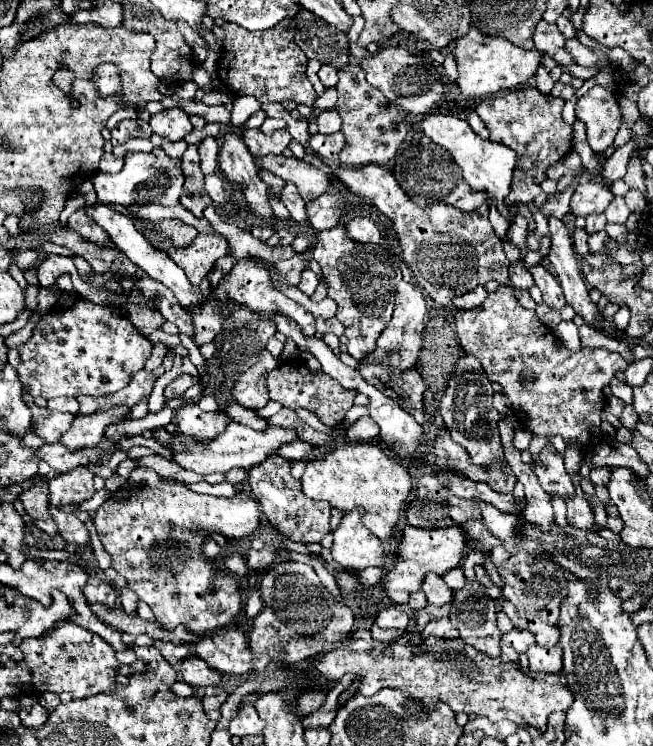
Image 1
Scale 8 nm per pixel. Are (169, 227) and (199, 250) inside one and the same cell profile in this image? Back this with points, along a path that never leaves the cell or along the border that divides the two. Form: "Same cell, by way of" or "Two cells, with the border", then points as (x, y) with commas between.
Two cells, with the border (160, 236), (169, 238), (169, 240), (171, 240), (171, 242), (173, 242), (173, 244), (176, 247), (189, 246), (190, 243)

